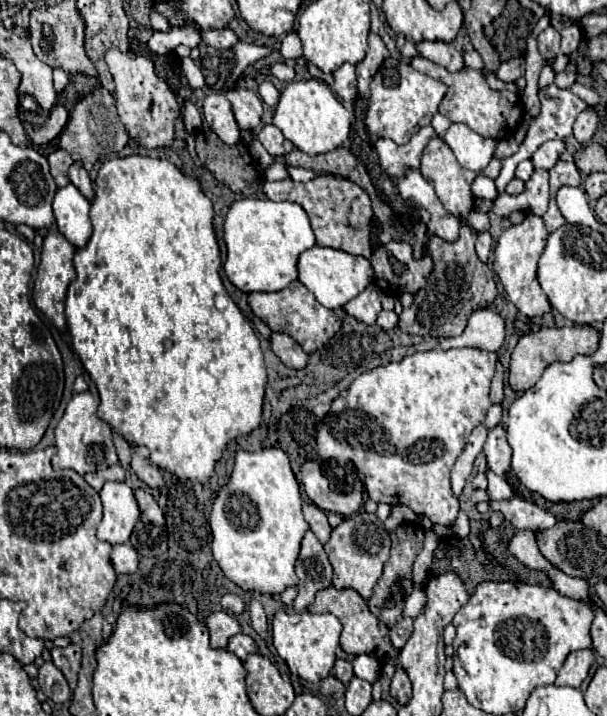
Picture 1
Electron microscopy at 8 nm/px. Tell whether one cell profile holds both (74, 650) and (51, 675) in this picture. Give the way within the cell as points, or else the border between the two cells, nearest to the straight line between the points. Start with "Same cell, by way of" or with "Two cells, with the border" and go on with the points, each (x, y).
Two cells, with the border (52, 662), (65, 675), (72, 691)

